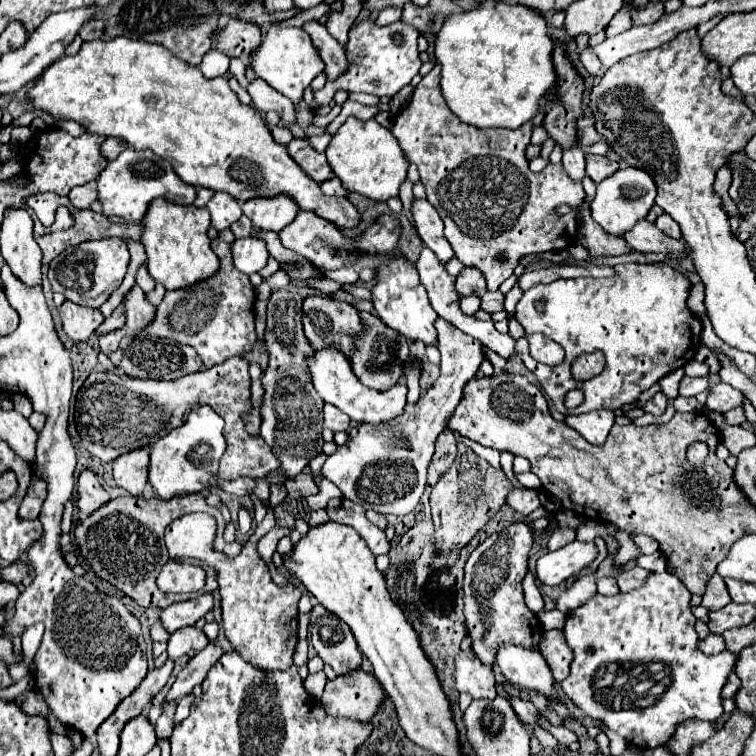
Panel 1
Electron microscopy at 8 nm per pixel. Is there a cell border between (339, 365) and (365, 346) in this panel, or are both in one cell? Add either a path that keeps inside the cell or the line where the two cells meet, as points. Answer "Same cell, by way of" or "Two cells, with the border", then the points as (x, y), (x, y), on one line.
Two cells, with the border (350, 359), (355, 376), (369, 388), (385, 391), (401, 381)

